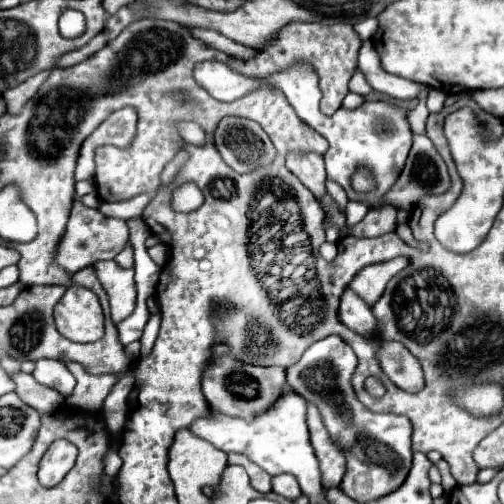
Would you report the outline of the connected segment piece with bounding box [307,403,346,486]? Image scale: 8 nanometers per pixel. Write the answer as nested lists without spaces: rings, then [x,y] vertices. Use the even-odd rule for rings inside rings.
[[[308,404],[308,430],[310,430],[310,442],[316,450],[316,456],[320,460],[320,470],[326,486],[338,486],[342,482],[342,476],[346,474],[346,456],[344,452],[330,440],[330,434],[326,432],[326,426],[322,424],[320,412],[317,406]]]

